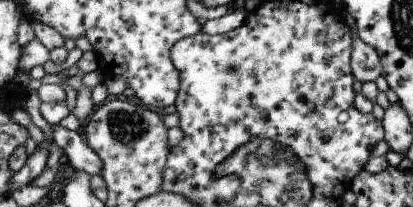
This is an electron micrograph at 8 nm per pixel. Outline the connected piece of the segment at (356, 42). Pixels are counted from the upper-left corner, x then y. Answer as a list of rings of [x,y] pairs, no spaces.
[[[349,29],[351,49],[349,65],[353,79],[363,82],[374,82],[381,75],[381,64],[378,55],[370,45],[357,37],[357,31]]]

